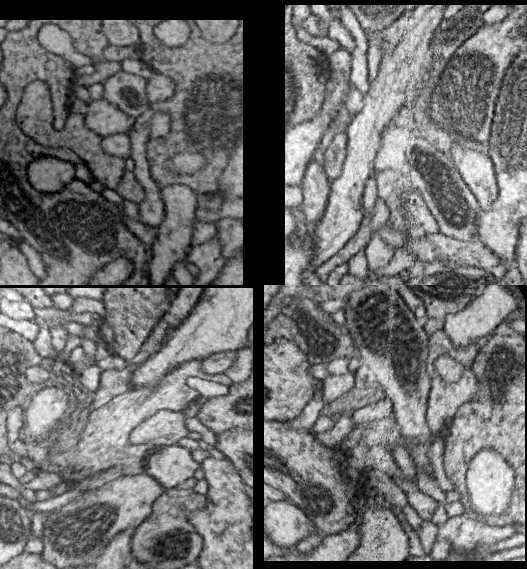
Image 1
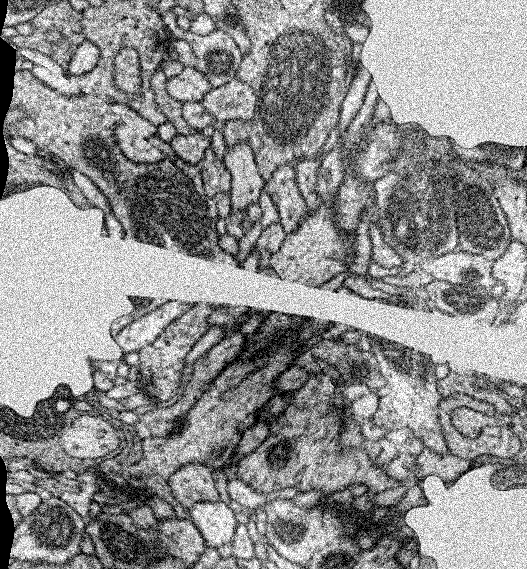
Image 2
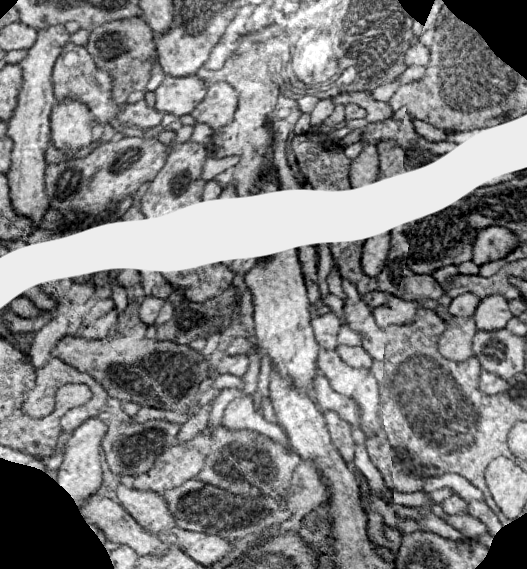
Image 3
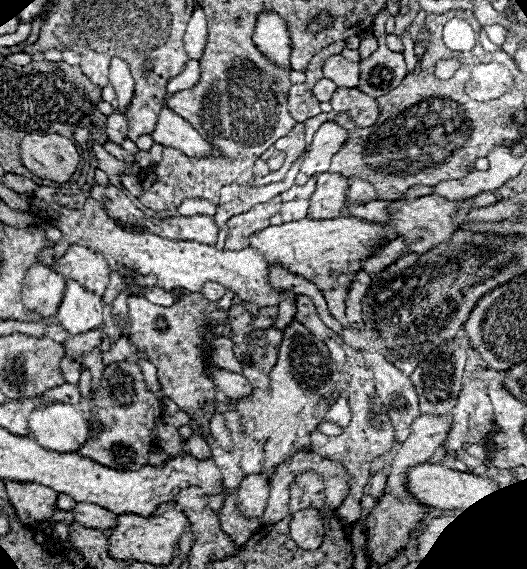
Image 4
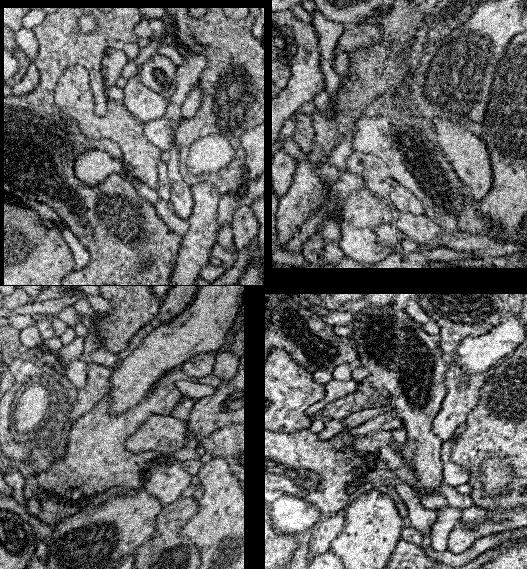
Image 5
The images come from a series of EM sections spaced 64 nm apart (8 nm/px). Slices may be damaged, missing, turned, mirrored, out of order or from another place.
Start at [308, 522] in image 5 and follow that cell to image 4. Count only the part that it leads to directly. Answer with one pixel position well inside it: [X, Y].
[61, 428]

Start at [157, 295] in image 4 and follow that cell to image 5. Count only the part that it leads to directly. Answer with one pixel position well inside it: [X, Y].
[196, 391]

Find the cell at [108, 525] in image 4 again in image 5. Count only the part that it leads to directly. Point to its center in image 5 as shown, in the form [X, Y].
[327, 567]

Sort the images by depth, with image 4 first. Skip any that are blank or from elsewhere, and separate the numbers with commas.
4, 2, 3, 1, 5

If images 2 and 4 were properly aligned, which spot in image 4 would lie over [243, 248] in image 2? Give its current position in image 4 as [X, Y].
[268, 180]

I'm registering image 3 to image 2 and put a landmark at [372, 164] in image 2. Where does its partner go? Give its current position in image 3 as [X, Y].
[318, 465]

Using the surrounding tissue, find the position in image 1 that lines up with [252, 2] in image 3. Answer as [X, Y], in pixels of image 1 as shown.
[39, 497]

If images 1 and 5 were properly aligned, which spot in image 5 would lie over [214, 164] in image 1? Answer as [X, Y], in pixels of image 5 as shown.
[233, 151]

